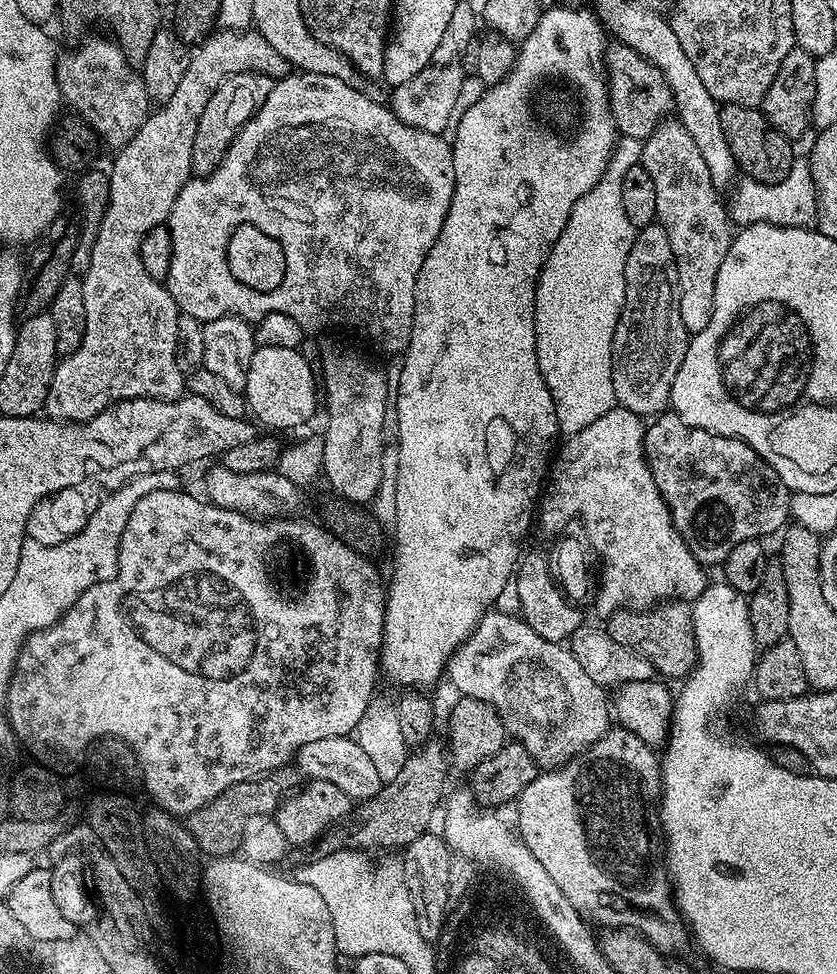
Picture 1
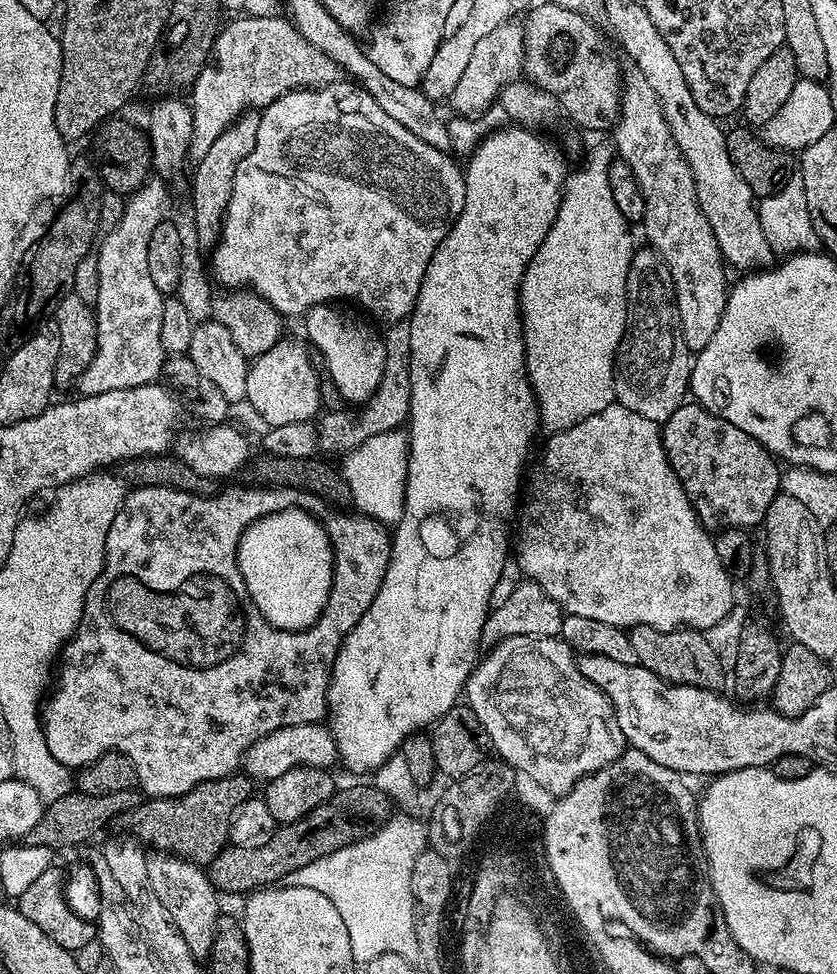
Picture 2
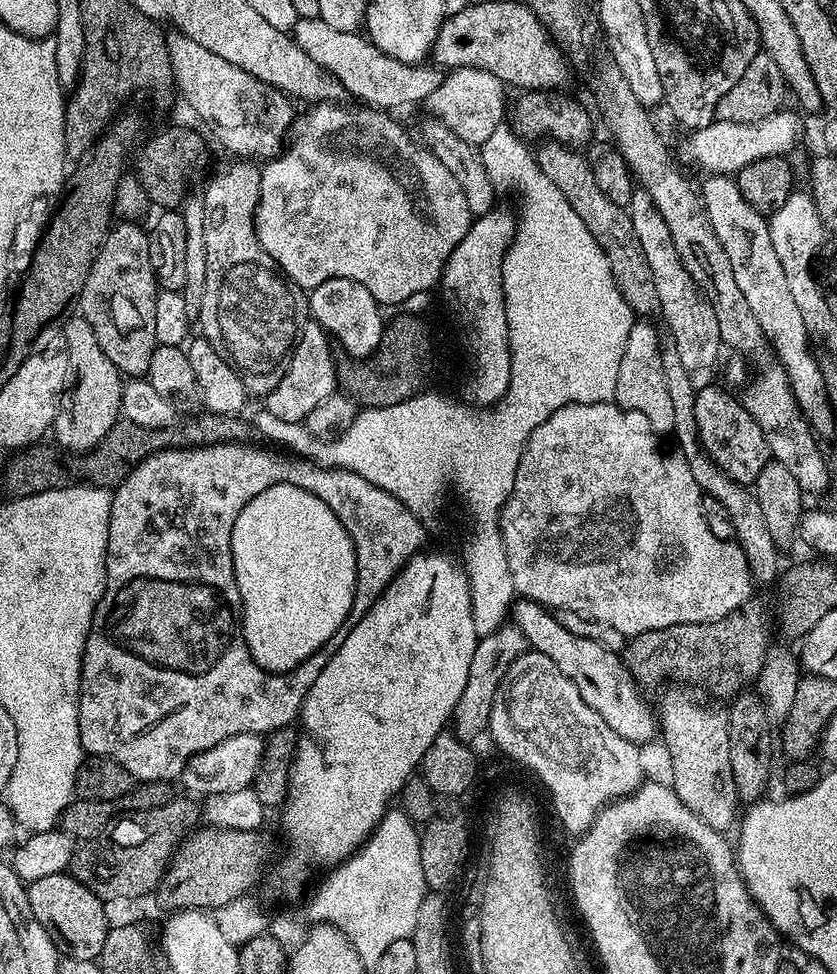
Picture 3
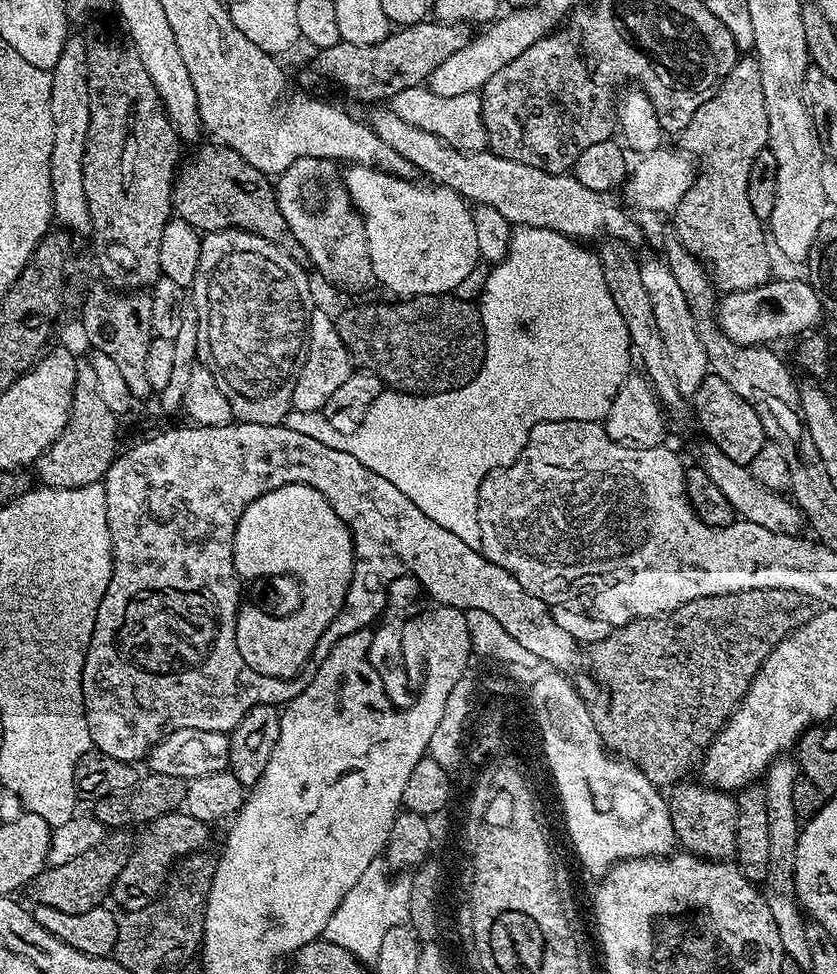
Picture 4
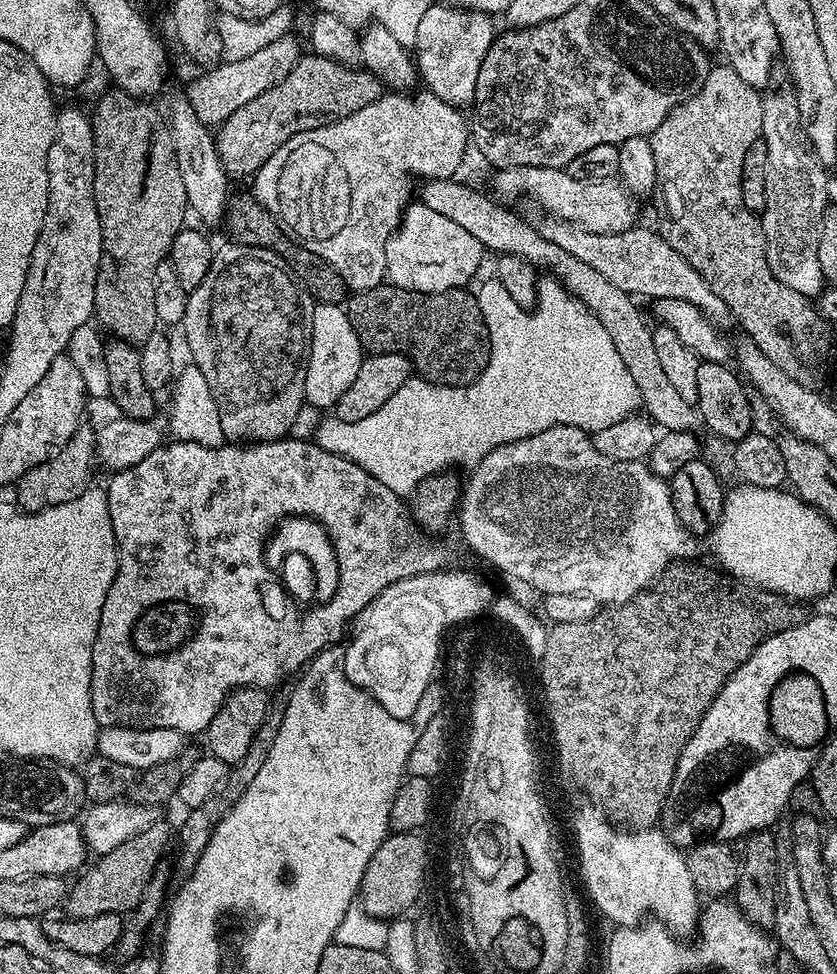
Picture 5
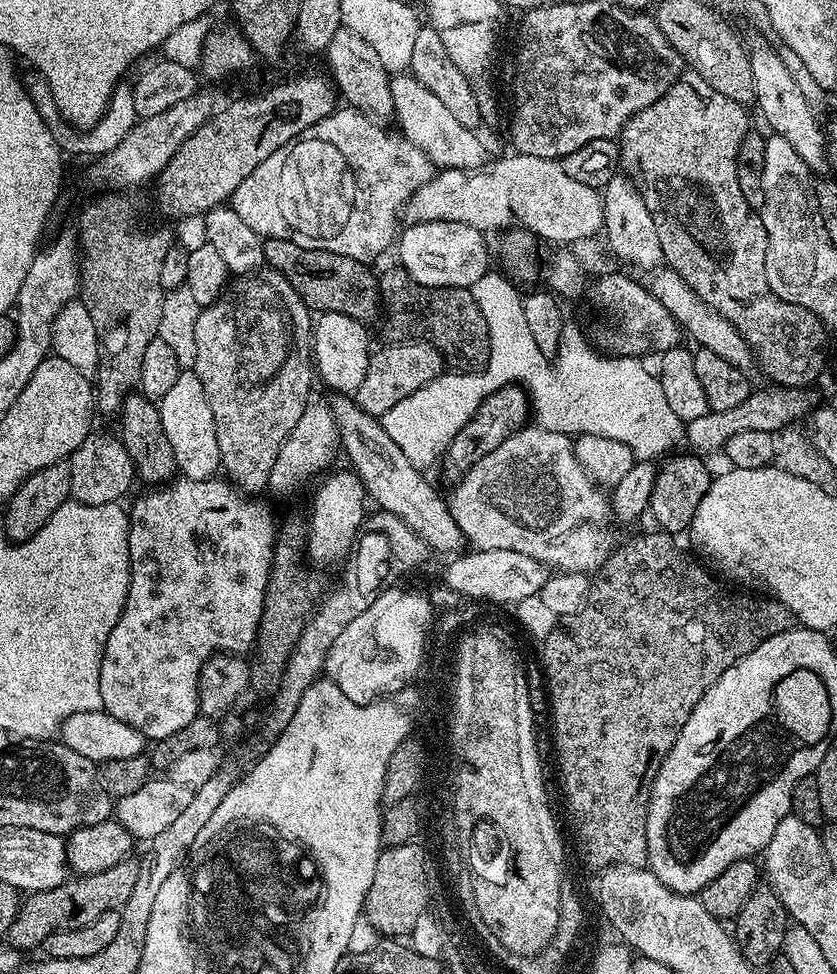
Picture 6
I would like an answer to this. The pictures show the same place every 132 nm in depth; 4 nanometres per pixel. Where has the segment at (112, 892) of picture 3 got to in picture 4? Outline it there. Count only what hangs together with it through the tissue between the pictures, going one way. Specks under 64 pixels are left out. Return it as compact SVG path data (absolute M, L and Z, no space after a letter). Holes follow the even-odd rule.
M124 830L109 831L104 840L86 853L61 865L46 866L27 885L26 892L32 895L31 903L54 906L54 910L63 910L66 914L86 914L86 910L101 907L132 853L134 840L128 836L131 835Z

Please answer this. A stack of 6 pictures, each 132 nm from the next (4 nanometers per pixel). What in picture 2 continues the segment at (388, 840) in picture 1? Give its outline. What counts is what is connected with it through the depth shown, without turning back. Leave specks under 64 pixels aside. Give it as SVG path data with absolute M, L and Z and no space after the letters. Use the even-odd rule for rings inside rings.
M373 786L341 787L333 799L318 806L298 822L279 825L266 846L229 846L222 849L210 865L212 885L221 893L244 892L243 894L279 885L291 872L302 870L302 866L310 866L310 862L318 862L318 858L326 858L326 854L334 854L334 850L342 850L342 846L350 846L374 834L374 830L382 827L393 812L392 801Z

